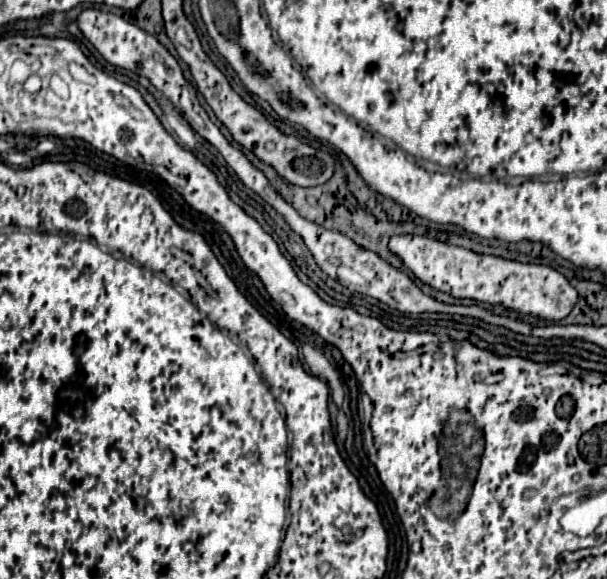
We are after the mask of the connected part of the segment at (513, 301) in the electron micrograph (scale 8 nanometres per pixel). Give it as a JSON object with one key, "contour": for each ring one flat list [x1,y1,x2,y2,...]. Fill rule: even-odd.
{"contour":[[394,236,388,242,388,250,396,254,420,282,424,282,432,290,452,294,460,300,466,298,486,304,500,304,504,308,532,314,548,322,566,318,578,300,578,293,568,284,568,280,550,266,522,264,496,256,484,256,424,236]]}

